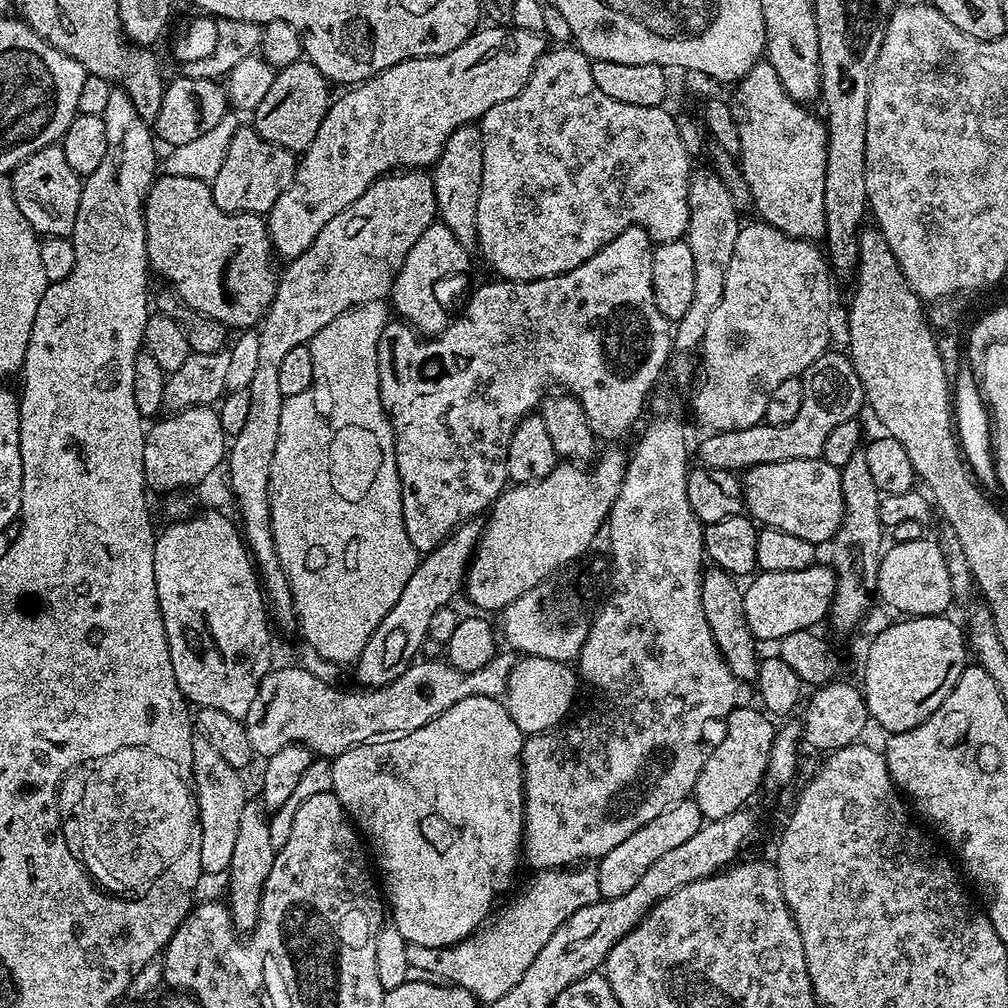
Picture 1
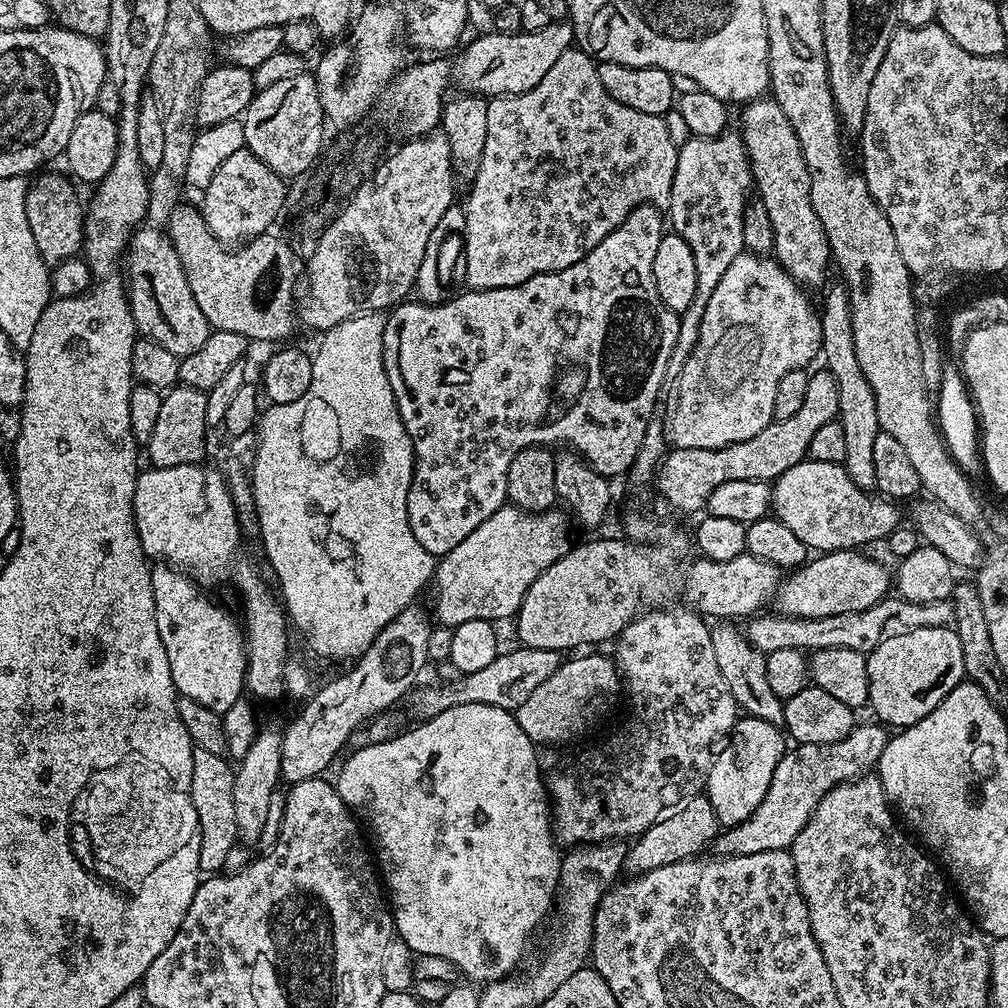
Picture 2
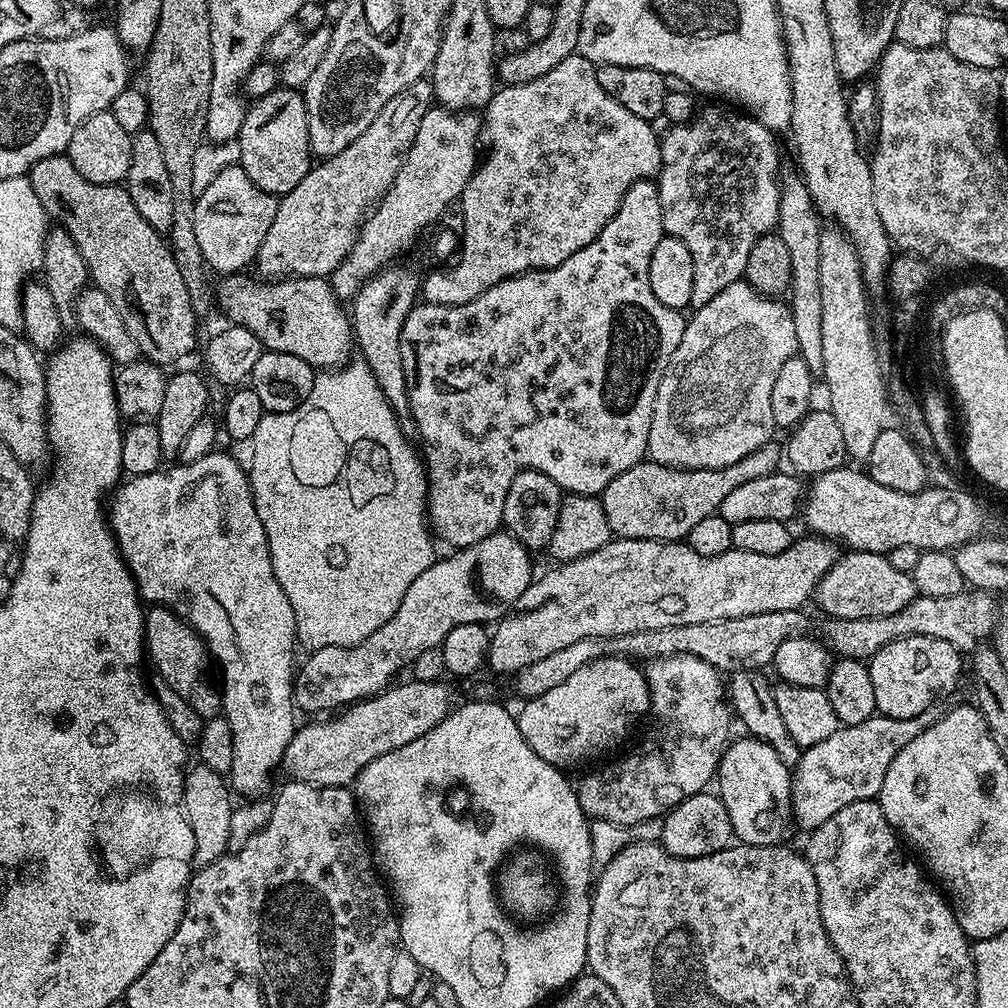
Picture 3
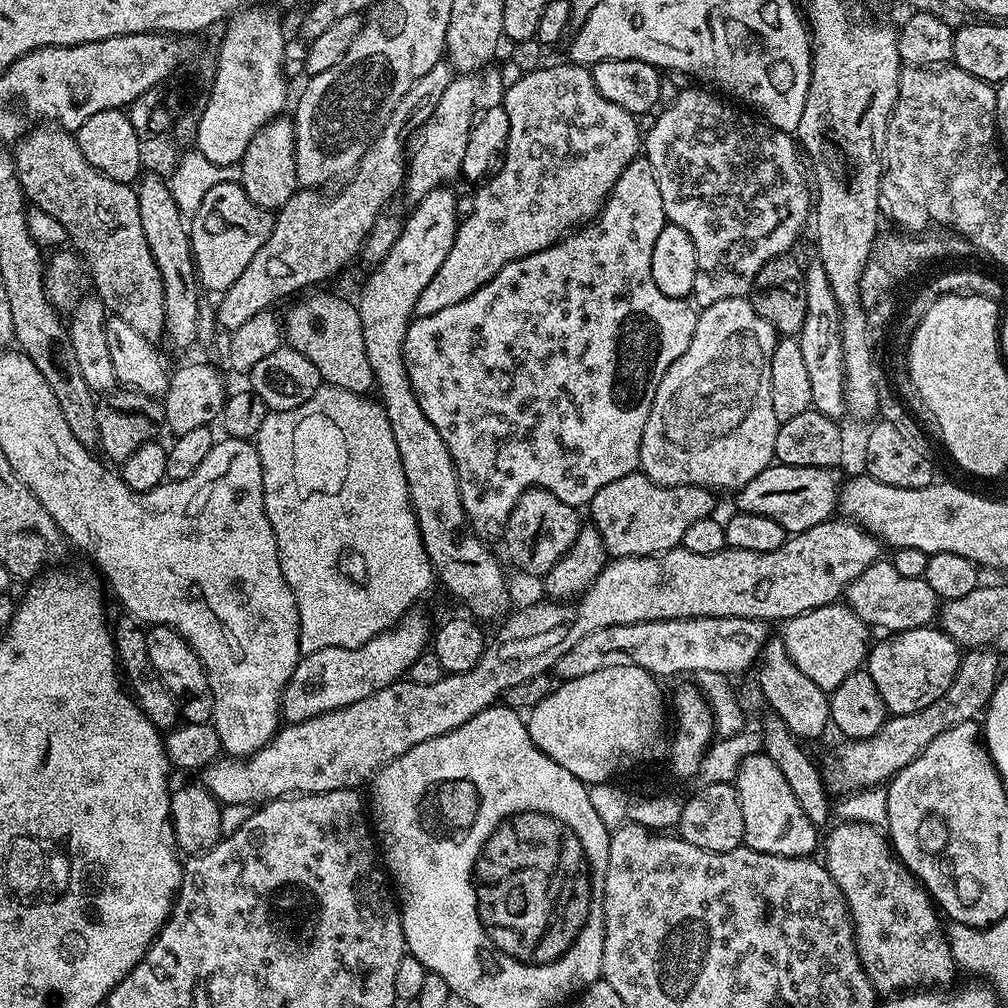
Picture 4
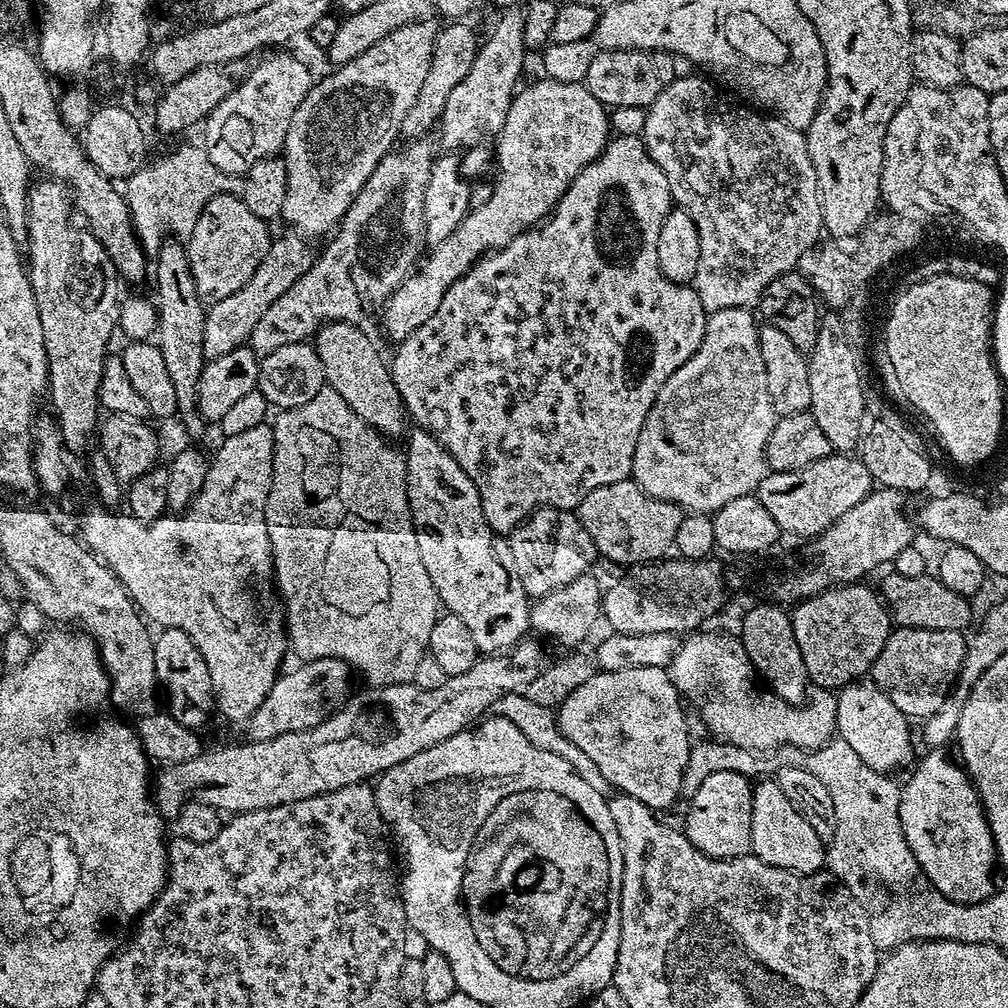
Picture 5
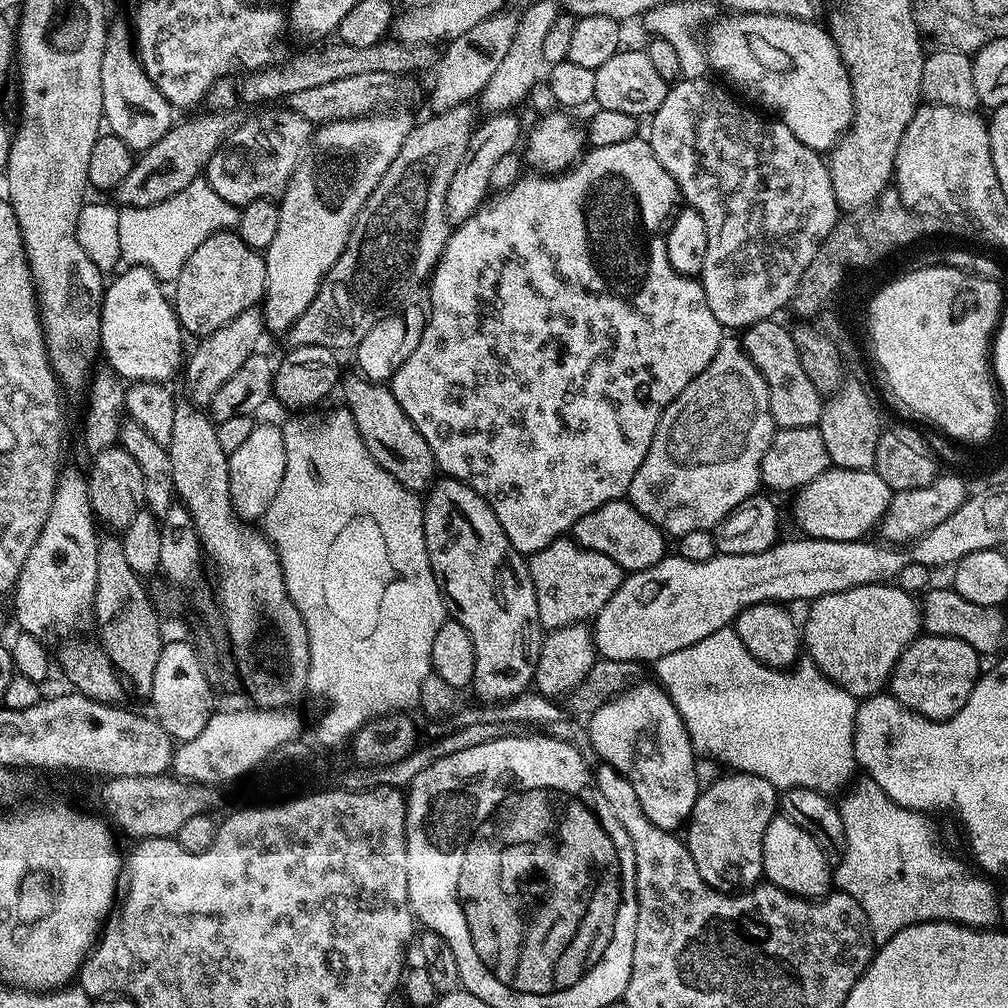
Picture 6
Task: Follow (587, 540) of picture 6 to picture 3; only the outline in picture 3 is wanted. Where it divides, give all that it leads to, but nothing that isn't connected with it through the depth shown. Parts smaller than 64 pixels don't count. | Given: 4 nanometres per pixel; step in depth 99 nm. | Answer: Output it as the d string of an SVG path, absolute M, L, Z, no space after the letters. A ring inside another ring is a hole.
M776 442L763 444L754 450L754 454L746 454L746 458L721 468L671 468L645 458L611 480L604 487L599 502L606 510L606 522L613 537L680 542L694 530L697 522L702 522L702 518L719 513L730 490L777 471L781 464L782 448Z

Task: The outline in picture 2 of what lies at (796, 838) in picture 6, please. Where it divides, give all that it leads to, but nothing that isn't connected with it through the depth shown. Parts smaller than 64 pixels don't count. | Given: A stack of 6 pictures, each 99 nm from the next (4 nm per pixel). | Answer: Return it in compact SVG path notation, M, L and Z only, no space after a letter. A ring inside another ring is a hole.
M744 714L736 721L727 737L724 749L715 753L712 764L708 768L706 795L710 806L714 806L714 814L724 828L733 828L750 818L754 810L766 798L766 790L770 790L770 778L774 778L774 766L784 757L786 736L777 725L766 722L762 718Z

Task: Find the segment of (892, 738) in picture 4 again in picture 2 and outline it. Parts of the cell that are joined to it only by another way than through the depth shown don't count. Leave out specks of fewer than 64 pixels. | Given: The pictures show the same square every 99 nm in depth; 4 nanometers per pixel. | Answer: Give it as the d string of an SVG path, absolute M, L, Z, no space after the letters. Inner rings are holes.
M861 723L838 742L796 744L789 747L778 766L774 766L770 790L766 790L766 798L762 798L758 810L754 810L754 814L750 814L746 822L733 828L724 828L717 835L714 841L715 855L741 856L762 854L762 850L791 849L802 826L810 822L818 802L822 802L822 798L826 798L826 794L834 790L834 786L844 784L847 780L856 780L875 769L882 750L888 745L889 733L879 723L871 723Z

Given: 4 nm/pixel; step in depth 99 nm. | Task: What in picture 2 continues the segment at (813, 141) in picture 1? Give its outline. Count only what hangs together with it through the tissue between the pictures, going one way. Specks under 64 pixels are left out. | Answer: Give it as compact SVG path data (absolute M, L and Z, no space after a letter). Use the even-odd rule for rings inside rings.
M771 98L749 100L743 105L742 112L742 135L752 167L754 192L766 206L766 214L770 214L770 222L774 226L775 259L801 288L823 289L832 251L822 230L822 222L818 222L818 214L814 214L814 206L810 206L810 170L807 169L802 146L798 144L798 134L794 134L790 118L782 114L782 106Z

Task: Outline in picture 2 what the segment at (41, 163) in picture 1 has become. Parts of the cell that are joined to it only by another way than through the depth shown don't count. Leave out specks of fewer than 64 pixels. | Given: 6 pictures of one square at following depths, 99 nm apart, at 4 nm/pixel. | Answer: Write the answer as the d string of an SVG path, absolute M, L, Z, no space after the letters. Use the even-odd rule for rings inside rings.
M41 173L42 176L28 187L26 220L40 256L53 268L64 260L73 259L83 249L84 212L72 186L73 181L67 175L46 173Z

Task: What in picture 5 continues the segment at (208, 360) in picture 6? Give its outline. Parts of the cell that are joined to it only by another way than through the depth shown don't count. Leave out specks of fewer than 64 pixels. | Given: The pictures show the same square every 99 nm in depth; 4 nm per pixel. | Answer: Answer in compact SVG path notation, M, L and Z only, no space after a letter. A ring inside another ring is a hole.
M287 234L279 240L273 239L268 247L266 258L250 274L250 282L242 286L242 290L234 290L230 298L222 298L222 302L211 305L204 313L204 333L202 334L202 346L205 357L230 354L235 348L241 347L247 341L248 336L254 330L254 326L262 319L262 314L298 282L306 274L306 270L312 268L314 252L307 248L305 237L299 234Z

